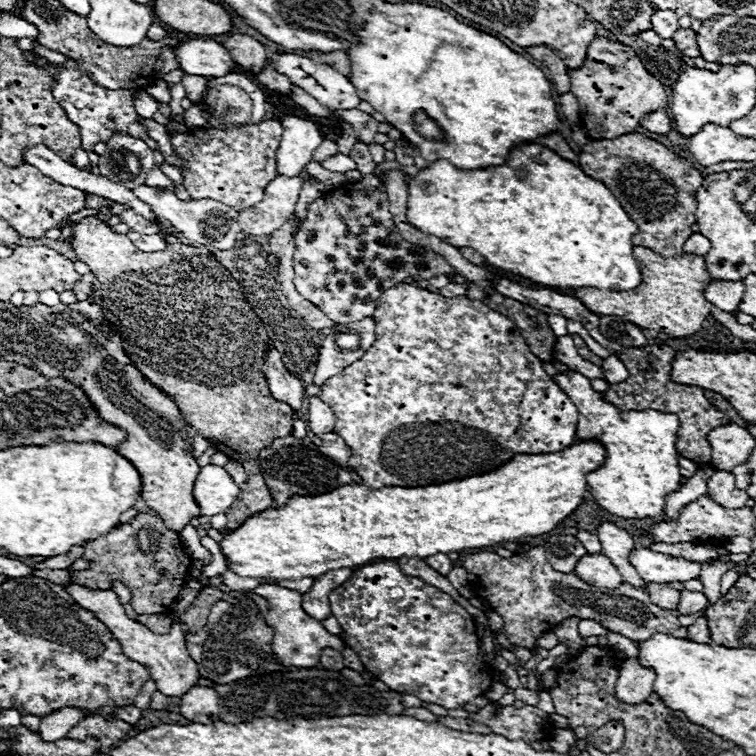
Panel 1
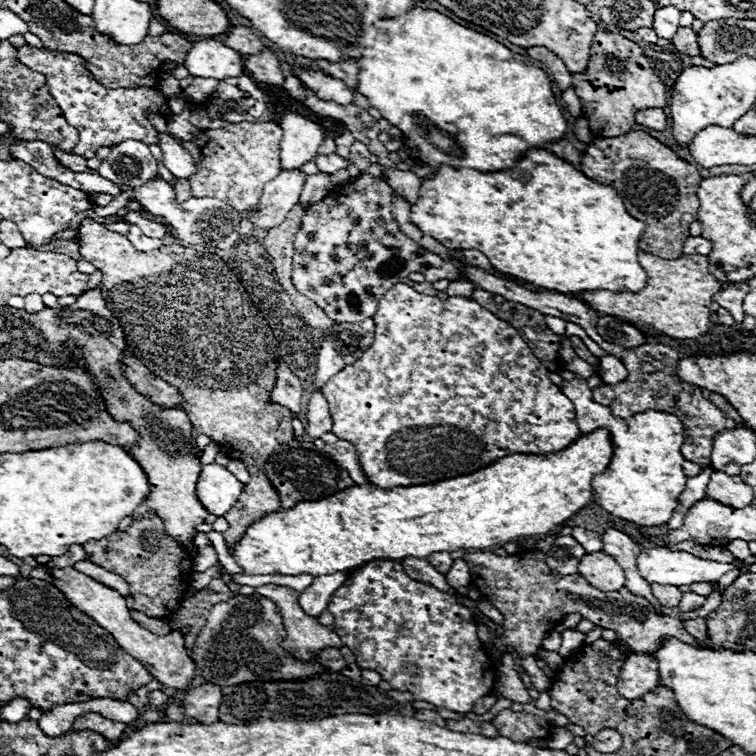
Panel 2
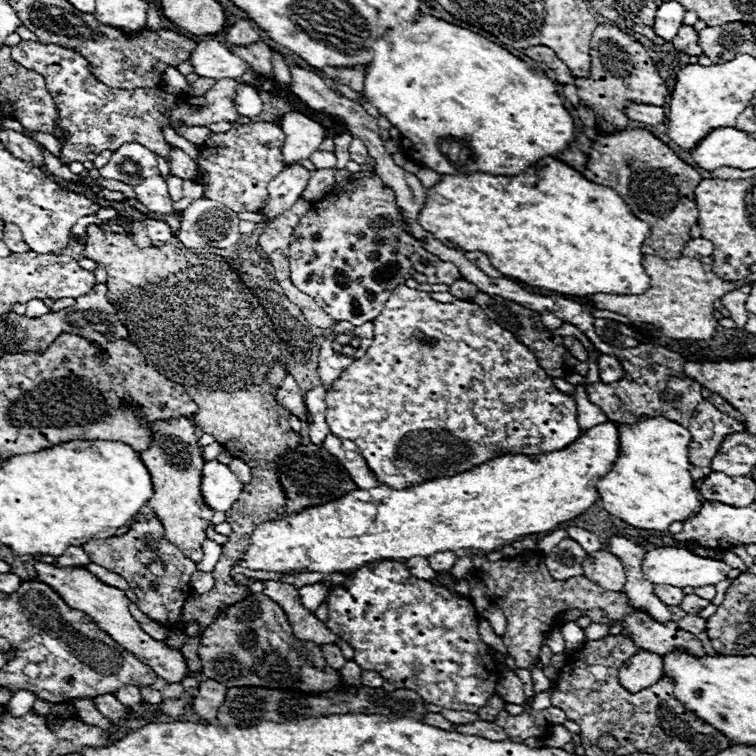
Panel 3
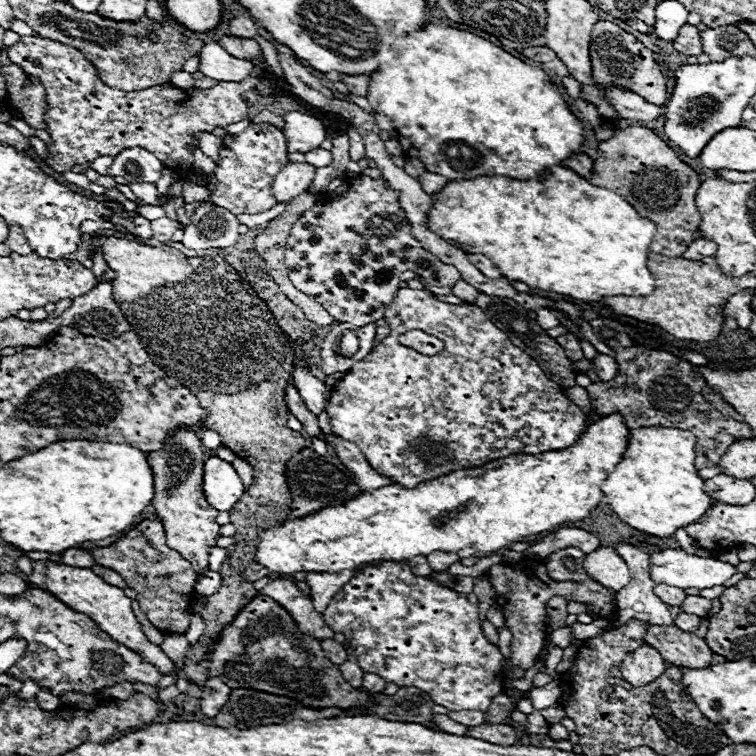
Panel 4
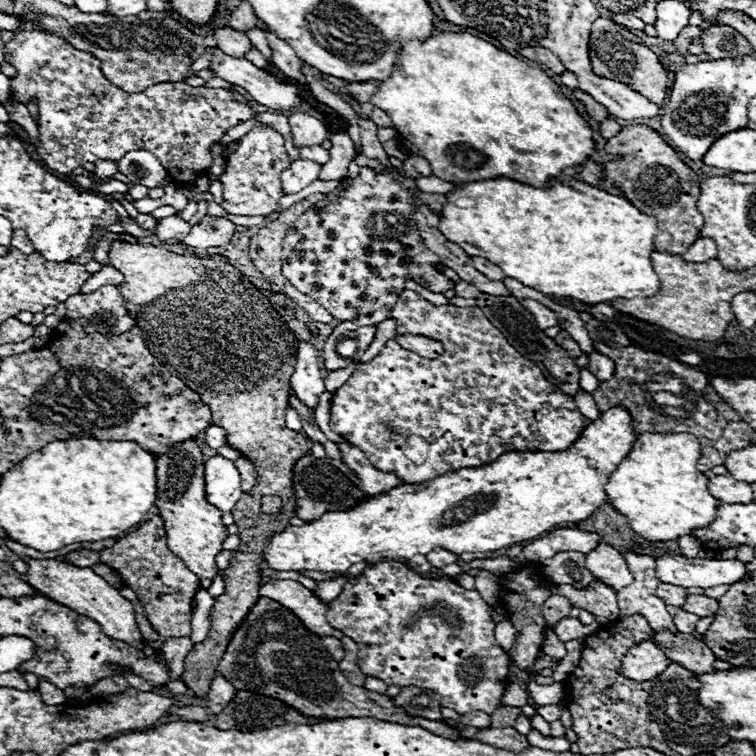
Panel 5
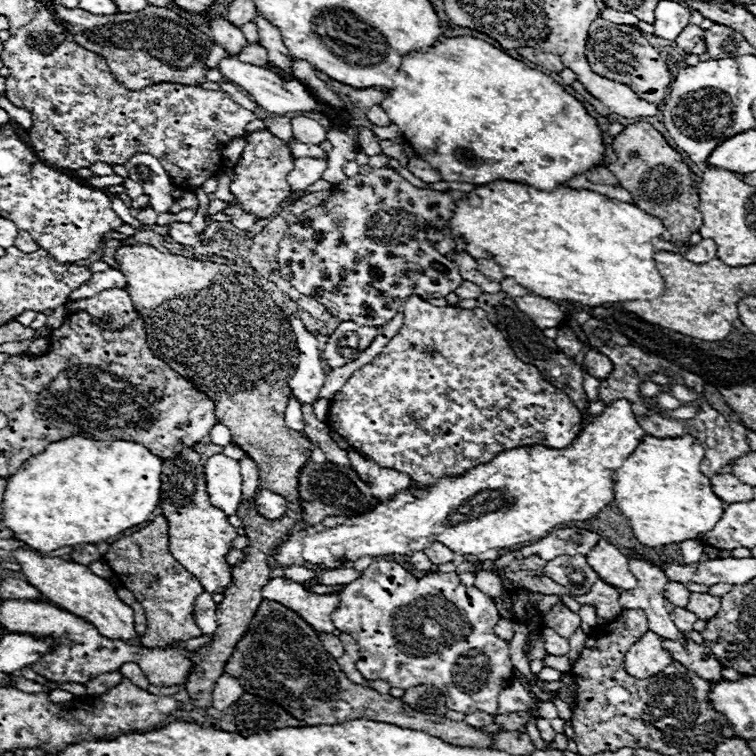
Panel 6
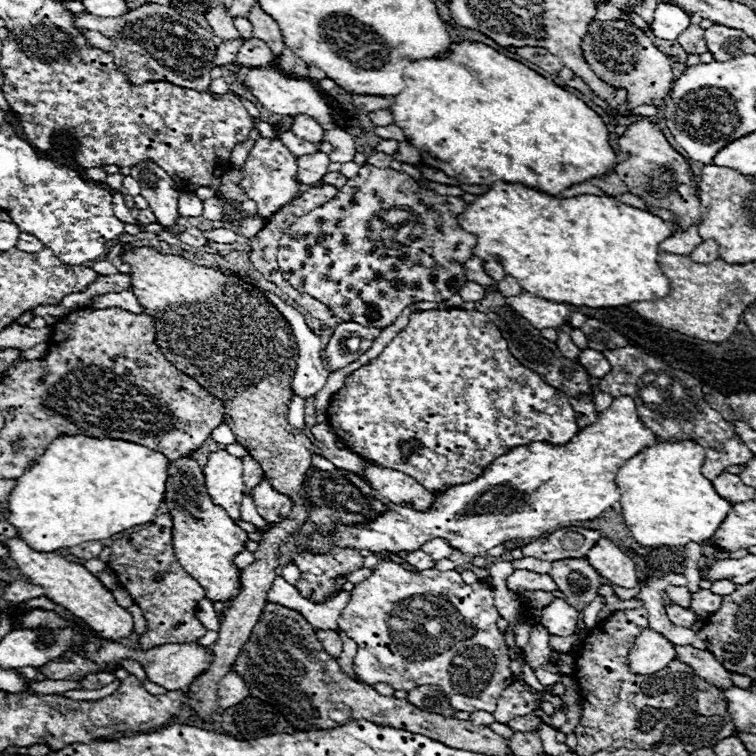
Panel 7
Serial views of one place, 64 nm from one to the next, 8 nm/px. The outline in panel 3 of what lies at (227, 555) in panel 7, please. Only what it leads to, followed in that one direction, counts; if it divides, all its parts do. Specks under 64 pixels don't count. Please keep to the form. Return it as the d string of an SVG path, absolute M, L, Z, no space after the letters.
M170 418L170 420L156 420L152 424L152 442L148 450L138 452L146 468L150 468L150 478L154 480L154 496L150 500L150 508L156 512L158 520L166 530L166 540L172 542L176 548L182 550L184 556L190 560L202 560L202 540L206 538L204 526L212 524L212 510L206 506L200 494L200 480L202 480L202 448L198 446L196 426L190 418Z

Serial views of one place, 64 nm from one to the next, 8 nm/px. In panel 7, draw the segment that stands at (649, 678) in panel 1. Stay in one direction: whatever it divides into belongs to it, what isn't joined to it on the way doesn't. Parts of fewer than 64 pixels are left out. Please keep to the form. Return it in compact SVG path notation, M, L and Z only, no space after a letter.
M646 628L630 648L628 664L634 674L654 674L674 658L674 646L662 634Z

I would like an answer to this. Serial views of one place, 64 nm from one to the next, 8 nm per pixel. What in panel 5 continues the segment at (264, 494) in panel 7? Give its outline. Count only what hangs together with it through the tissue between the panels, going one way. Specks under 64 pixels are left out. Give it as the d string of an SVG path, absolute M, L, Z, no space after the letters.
M264 496L262 498L262 510L266 514L276 514L280 510L280 506L282 506L282 500L278 496Z

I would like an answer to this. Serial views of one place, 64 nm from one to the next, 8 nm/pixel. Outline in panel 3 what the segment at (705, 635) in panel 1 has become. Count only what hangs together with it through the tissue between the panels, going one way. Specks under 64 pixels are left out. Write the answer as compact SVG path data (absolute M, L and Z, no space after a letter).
M688 614L688 616L684 616L684 618L678 622L678 626L680 626L682 630L686 630L686 632L700 634L702 630L706 630L706 620L702 620L700 616L692 616L692 614Z

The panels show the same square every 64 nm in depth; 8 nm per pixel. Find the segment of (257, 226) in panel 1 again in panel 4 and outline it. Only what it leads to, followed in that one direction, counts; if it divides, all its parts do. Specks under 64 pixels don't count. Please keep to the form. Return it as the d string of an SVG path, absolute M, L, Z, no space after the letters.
M290 162L286 168L282 168L282 172L278 172L272 182L276 202L292 202L298 194L306 192L314 180L314 172L314 166L300 162Z

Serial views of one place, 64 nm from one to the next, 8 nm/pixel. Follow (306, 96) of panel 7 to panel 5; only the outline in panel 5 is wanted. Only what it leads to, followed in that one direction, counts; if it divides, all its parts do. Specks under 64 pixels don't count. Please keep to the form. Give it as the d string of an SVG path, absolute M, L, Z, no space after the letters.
M216 48L212 54L210 70L216 78L222 78L234 86L242 86L258 104L264 104L272 110L288 110L302 102L298 86L282 84L278 78L256 68L246 58L232 58L220 48Z

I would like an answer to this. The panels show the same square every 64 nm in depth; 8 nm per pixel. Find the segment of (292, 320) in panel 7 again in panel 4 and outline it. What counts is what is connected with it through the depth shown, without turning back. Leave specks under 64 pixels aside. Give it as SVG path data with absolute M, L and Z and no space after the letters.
M296 368L292 374L292 382L294 386L298 386L298 392L306 404L306 408L310 408L310 412L314 412L316 416L324 412L324 402L326 402L326 384L318 378L314 378L308 370L304 368Z

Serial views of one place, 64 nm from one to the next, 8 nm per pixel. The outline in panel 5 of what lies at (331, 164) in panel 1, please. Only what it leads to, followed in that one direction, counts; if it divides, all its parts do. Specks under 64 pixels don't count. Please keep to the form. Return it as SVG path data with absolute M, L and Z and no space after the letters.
M310 146L310 148L298 148L302 160L312 160L316 164L326 164L330 160L330 152L324 150L322 146Z

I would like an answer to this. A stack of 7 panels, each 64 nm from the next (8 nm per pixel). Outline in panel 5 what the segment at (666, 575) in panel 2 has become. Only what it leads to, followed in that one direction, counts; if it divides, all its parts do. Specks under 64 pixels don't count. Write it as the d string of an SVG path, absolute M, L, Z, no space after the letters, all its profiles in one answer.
M664 554L656 558L656 578L664 584L678 584L682 588L714 588L720 584L734 584L748 574L740 560L712 560L686 558L682 554Z

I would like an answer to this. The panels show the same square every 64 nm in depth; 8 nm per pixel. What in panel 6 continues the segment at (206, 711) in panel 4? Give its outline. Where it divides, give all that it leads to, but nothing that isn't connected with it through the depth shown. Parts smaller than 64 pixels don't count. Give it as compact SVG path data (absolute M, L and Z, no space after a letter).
M224 674L216 680L214 684L214 692L212 692L212 708L216 710L224 710L228 708L234 700L238 700L238 696L242 696L244 690L240 688L238 680L234 680L232 676Z

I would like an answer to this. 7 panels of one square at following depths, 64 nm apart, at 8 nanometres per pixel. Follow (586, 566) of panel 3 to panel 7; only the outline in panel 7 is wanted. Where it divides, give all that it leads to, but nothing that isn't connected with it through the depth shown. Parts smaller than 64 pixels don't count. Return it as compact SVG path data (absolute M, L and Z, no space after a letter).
M600 538L598 544L586 554L590 566L614 586L634 588L638 584L636 566L616 544L608 538Z

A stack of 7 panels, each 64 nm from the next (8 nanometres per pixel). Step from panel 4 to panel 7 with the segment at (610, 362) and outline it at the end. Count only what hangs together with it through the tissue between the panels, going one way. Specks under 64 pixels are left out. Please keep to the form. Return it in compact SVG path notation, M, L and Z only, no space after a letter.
M590 348L580 352L578 362L590 372L590 376L596 376L596 378L604 378L610 372L610 362L604 358L604 354Z

